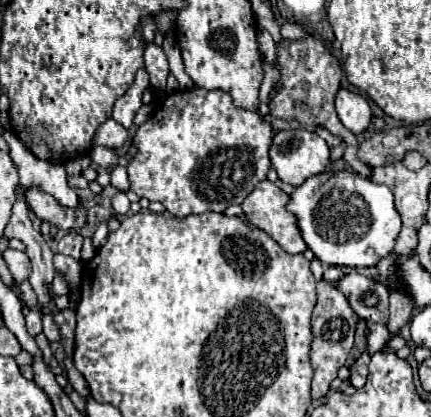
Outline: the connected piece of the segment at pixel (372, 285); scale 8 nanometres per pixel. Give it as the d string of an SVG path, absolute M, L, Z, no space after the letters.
M347 272L337 282L337 290L349 300L359 318L381 324L389 320L389 288L375 278L359 272Z

